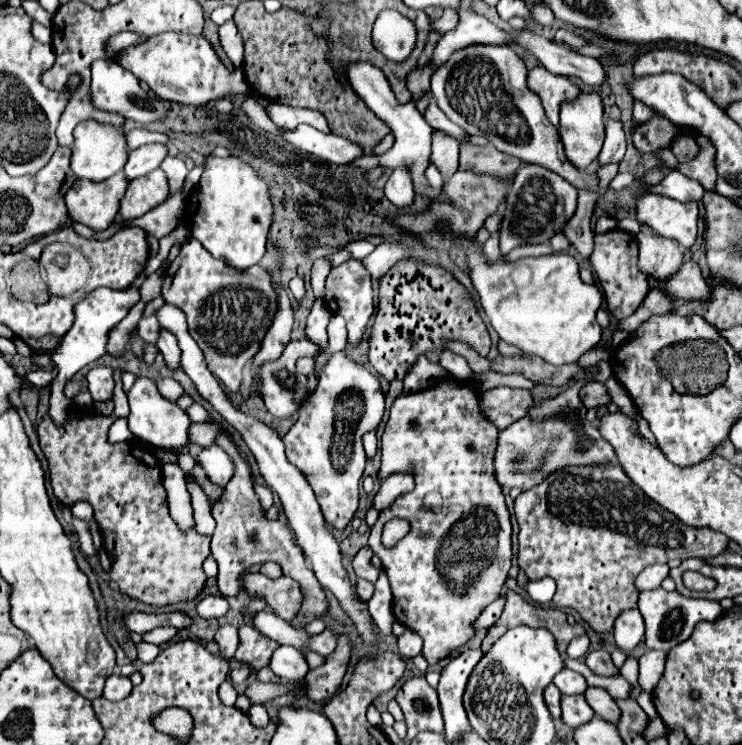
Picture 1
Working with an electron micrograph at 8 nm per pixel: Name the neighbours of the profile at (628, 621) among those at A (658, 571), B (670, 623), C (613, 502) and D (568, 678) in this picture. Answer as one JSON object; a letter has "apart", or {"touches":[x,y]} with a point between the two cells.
{"A":"apart","B":{"touches":[644,622]},"C":{"touches":[620,613]},"D":"apart"}

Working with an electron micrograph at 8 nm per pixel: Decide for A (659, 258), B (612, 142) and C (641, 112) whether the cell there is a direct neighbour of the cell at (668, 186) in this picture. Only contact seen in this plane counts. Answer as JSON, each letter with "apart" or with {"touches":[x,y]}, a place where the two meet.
{"A":"apart","B":"apart","C":"apart"}

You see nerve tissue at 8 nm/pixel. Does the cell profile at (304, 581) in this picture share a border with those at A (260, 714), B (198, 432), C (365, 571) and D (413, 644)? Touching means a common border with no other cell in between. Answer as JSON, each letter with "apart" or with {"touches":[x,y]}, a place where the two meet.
{"A":"apart","B":{"touches":[217,434]},"C":"apart","D":"apart"}

